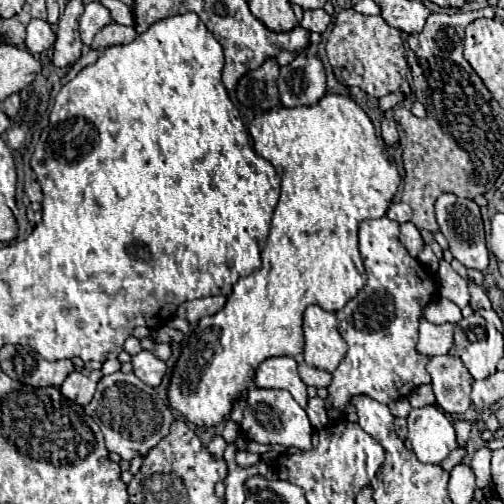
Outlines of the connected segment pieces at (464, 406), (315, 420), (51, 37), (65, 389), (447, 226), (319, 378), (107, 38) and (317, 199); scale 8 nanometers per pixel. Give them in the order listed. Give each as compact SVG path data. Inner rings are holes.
M433 356L427 364L437 404L449 414L463 414L471 406L473 376L459 356Z
M315 396L315 398L309 399L309 404L307 404L305 411L309 417L311 424L313 424L315 428L321 428L321 426L325 426L325 424L327 424L325 402L323 402L319 396Z
M31 20L27 24L27 38L25 38L25 46L29 52L33 54L41 54L45 50L49 50L55 42L55 34L49 26L49 22L45 20Z
M71 372L61 384L61 394L81 406L87 406L95 394L95 382L91 382L83 372Z
M443 194L435 202L435 212L437 212L439 230L447 238L451 254L465 268L485 272L487 266L489 266L489 250L485 246L485 230L483 230L483 220L481 220L479 206L473 200L467 200L467 198L457 198L453 194Z
M305 362L299 364L299 376L307 386L315 386L315 388L329 386L329 382L331 382L331 374L329 372L323 372L319 368L311 368Z
M111 22L95 34L95 40L93 40L91 48L107 48L107 46L113 46L113 44L127 44L127 42L135 40L135 36L137 36L135 28Z
M325 94L313 106L269 110L251 122L249 134L255 152L271 162L281 176L281 198L261 252L261 266L237 280L223 310L199 320L195 338L191 334L171 374L169 404L197 426L223 422L233 402L253 384L253 372L265 358L295 356L303 350L301 316L307 306L317 302L323 310L337 312L365 286L367 276L357 246L357 224L365 218L383 218L401 182L395 162L375 134L373 122L355 100L343 94Z

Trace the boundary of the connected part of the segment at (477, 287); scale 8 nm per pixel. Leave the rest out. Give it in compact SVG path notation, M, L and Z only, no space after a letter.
M469 280L469 292L471 292L471 302L469 302L469 304L471 304L473 310L481 310L481 308L489 310L489 308L491 308L491 302L489 302L487 290L485 290L481 284Z

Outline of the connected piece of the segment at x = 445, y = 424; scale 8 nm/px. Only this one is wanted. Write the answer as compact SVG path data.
M413 408L407 416L409 422L409 440L413 444L413 452L421 462L441 464L443 458L455 450L455 430L447 416L435 408Z

